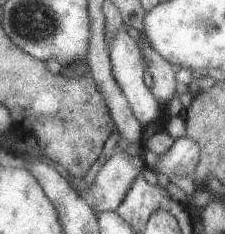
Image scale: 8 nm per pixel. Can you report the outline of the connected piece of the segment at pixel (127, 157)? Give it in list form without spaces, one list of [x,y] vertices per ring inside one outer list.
[[[118,150],[101,166],[84,198],[95,213],[115,211],[145,168],[142,154]]]

